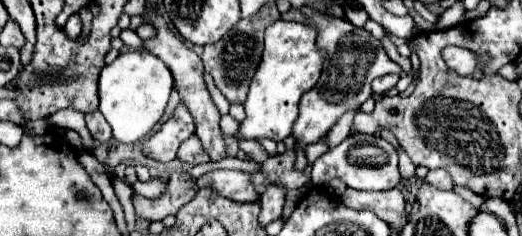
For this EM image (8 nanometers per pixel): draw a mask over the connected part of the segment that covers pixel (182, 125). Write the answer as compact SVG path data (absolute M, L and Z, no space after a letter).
M181 102L175 108L175 114L161 126L161 130L155 132L143 144L143 152L153 156L153 158L157 158L157 160L169 162L169 160L175 158L175 154L179 150L179 144L183 140L187 140L193 132L195 132L193 118L191 118L191 114L185 104Z

